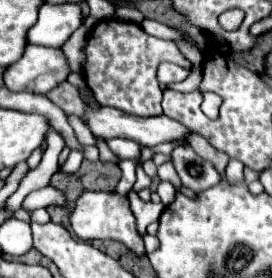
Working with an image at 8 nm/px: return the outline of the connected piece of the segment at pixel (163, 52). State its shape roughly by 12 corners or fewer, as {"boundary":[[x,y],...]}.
{"boundary":[[138,23],[88,31],[82,77],[100,105],[162,113],[156,69],[192,63]]}

